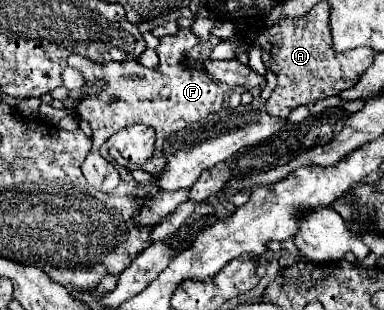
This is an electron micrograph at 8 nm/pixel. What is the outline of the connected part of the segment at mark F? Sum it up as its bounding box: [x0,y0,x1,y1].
[67,28,223,174]

